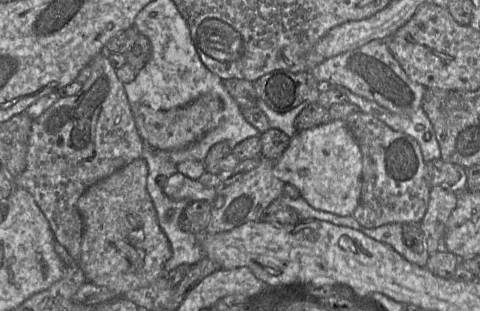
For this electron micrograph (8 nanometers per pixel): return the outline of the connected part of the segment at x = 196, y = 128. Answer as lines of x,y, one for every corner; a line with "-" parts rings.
203,95
188,105
170,110
157,110
147,105
133,105
132,114
143,141
155,149
171,151
191,145
216,128
222,121
223,108
218,99
211,95

